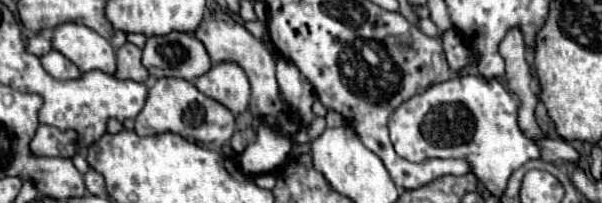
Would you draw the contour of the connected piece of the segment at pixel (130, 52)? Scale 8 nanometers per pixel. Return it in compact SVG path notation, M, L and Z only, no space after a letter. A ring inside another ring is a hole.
M126 42L118 52L118 70L116 70L116 78L120 80L134 80L134 82L146 82L148 80L148 70L142 66L140 62L142 50L130 42Z

